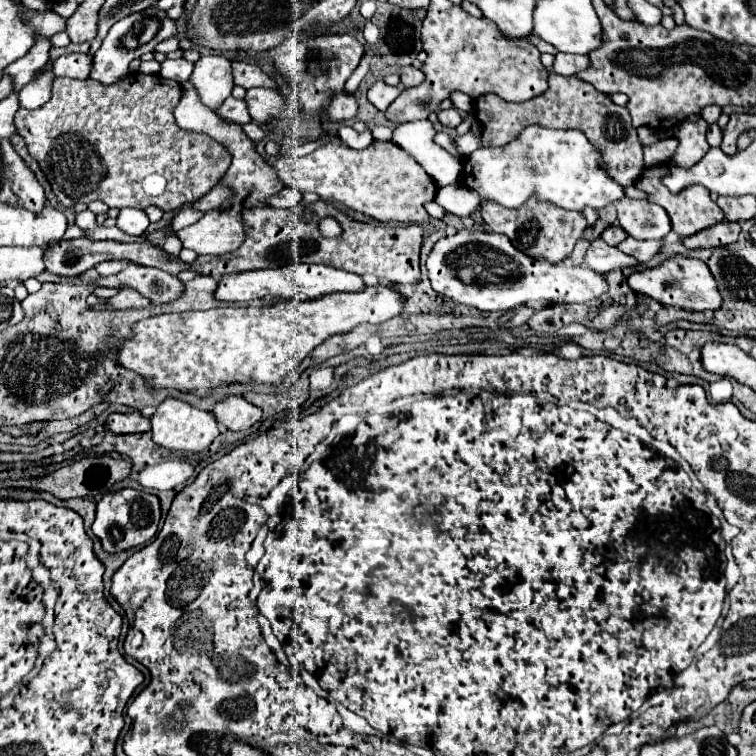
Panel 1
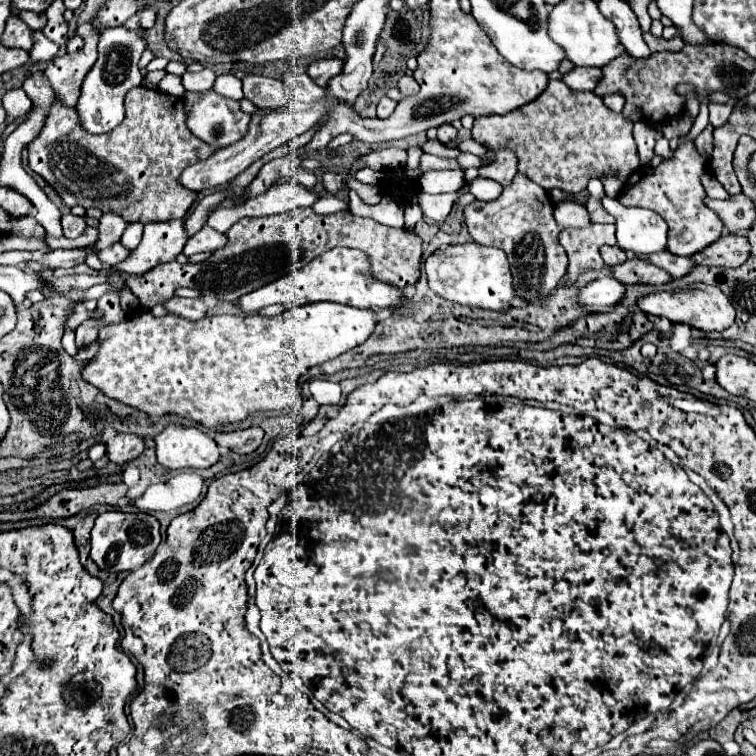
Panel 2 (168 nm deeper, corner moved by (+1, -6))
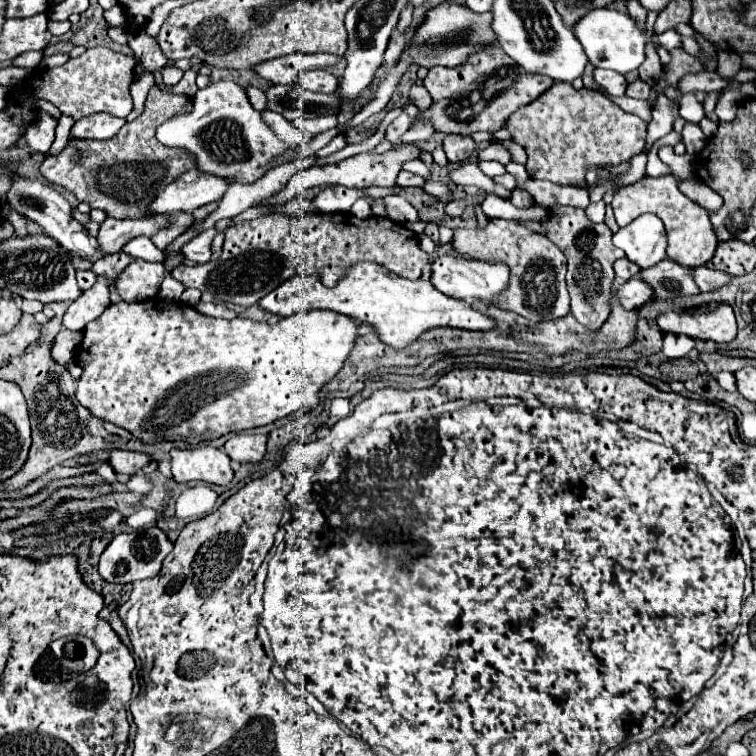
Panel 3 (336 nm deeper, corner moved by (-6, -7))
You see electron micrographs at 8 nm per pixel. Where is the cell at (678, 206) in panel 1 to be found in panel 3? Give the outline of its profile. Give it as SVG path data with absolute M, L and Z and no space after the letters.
M672 174L658 176L658 178L646 176L646 178L638 180L636 184L616 190L614 198L612 198L614 216L620 226L626 226L626 224L630 224L630 220L634 220L636 216L640 216L644 212L656 214L664 222L666 232L668 232L668 250L666 250L668 258L672 258L674 262L688 266L688 268L704 266L714 256L718 238L714 234L714 228L710 226L708 210L704 210L694 200L684 196L678 188L678 182L680 180Z

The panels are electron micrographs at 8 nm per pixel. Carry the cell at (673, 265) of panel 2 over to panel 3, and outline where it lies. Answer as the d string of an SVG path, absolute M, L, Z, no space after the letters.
M698 266L698 268L692 268L692 278L694 282L698 284L698 288L702 292L708 292L708 290L714 290L714 288L720 288L724 284L730 282L730 276L726 272L718 272L718 270L710 270L706 266Z

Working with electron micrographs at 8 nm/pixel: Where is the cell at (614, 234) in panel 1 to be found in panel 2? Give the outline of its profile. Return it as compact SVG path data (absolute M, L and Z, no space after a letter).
M607 245L601 247L601 257L603 257L605 265L609 265L609 267L621 265L621 263L625 263L625 259L627 259L625 251L621 251L619 247L607 247Z

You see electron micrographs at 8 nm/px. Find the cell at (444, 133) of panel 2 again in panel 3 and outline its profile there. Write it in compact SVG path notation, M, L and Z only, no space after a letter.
M448 134L444 138L444 152L448 156L450 162L458 162L458 160L466 160L472 150L474 150L474 140L470 136L462 136L462 134Z

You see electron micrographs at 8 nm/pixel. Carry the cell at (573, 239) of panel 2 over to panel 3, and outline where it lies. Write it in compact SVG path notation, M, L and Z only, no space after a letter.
M554 206L556 218L544 222L546 236L564 252L568 258L568 292L572 300L572 314L586 328L600 328L610 314L610 296L614 270L612 264L624 256L620 248L612 244L612 230L606 224L594 224L586 218L584 210L572 206Z

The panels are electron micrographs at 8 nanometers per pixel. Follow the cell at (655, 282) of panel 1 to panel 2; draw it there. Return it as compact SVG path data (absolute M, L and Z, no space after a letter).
M705 283L693 285L693 287L685 289L685 293L683 291L653 293L653 295L641 297L637 305L647 315L667 317L671 323L685 323L685 325L689 325L693 329L701 329L701 331L725 331L735 321L735 307L731 305L731 301L723 295L723 291L719 291L719 287L705 285Z

